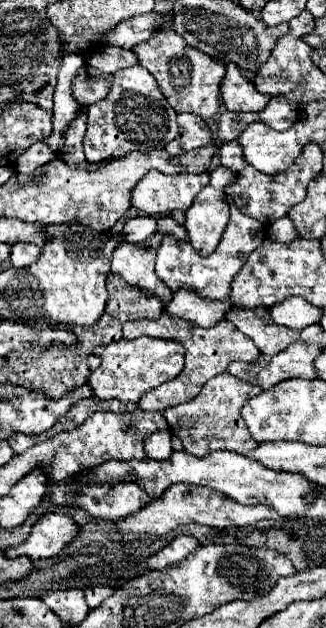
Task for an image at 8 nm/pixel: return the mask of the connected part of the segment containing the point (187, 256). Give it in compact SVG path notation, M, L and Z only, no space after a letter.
M227 197L227 201L231 205L231 217L229 217L229 223L227 223L227 229L223 233L219 247L211 255L199 257L199 253L193 251L189 241L185 241L185 239L179 241L173 235L163 237L161 247L157 249L155 273L171 291L181 289L181 287L189 287L189 289L195 289L197 293L201 293L203 297L211 297L211 299L227 297L231 279L235 277L235 273L239 273L239 269L243 267L243 261L247 261L249 253L255 247L259 247L259 243L263 243L263 239L267 235L263 223L239 213L239 209L235 209L231 197Z

